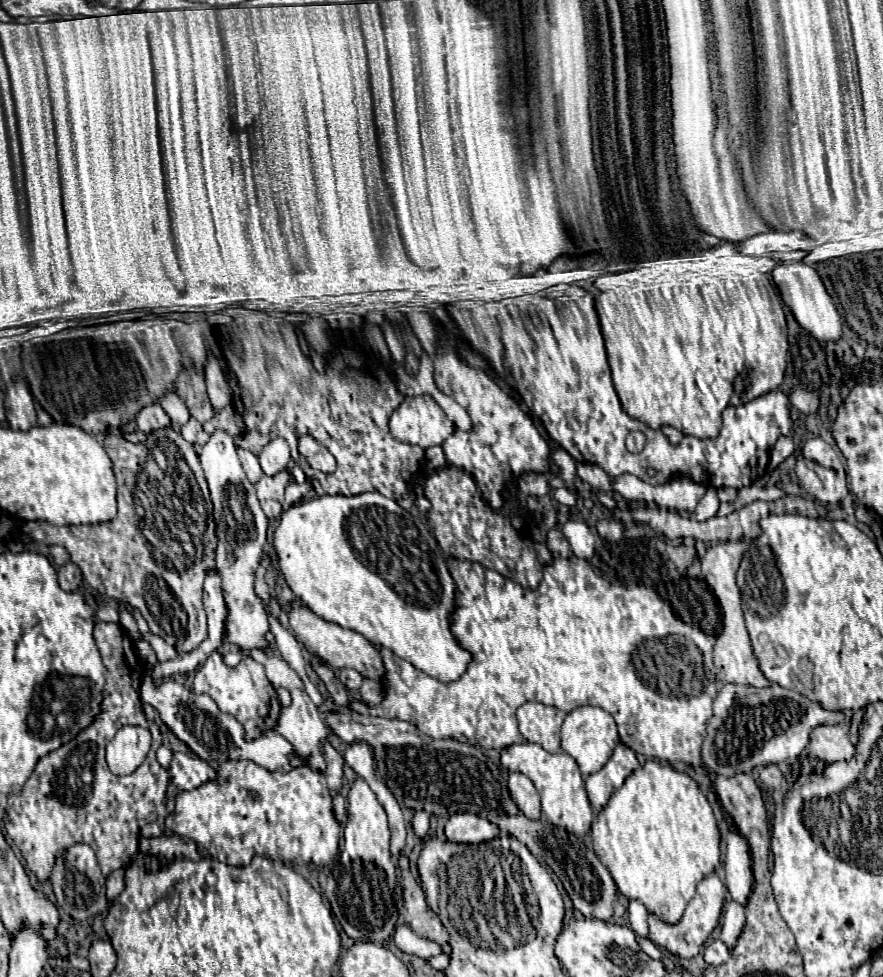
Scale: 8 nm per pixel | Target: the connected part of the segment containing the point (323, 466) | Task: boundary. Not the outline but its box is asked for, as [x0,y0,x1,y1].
[300,436,336,472]

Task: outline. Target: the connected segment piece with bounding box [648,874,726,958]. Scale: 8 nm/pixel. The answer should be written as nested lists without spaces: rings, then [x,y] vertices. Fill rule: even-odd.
[[[708,874],[698,884],[696,896],[686,906],[686,912],[682,914],[680,922],[666,924],[660,918],[656,918],[654,914],[648,914],[648,926],[650,926],[648,938],[658,948],[664,948],[664,950],[668,950],[670,954],[674,954],[678,958],[694,958],[700,952],[700,948],[704,946],[704,942],[708,940],[708,936],[712,934],[712,930],[718,926],[720,912],[722,912],[722,904],[724,904],[724,894],[726,894],[726,886],[720,882],[720,878],[716,874]]]

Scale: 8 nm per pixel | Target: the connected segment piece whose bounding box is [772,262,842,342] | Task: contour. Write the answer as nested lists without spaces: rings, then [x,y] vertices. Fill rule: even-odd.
[[[796,262],[796,264],[778,264],[772,270],[772,278],[780,290],[780,296],[784,300],[784,304],[792,310],[792,314],[796,316],[798,324],[808,330],[816,340],[820,342],[830,342],[830,340],[838,340],[842,338],[842,320],[840,314],[836,312],[832,298],[828,296],[820,276],[816,274],[814,268],[806,266],[804,262]]]

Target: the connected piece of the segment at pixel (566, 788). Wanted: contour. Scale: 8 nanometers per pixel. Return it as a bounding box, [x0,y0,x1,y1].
[500,744,594,836]

